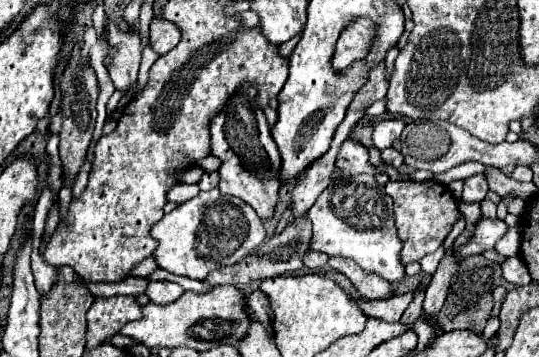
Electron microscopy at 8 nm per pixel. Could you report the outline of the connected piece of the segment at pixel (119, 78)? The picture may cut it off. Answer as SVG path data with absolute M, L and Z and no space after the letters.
M108 20L108 40L110 40L110 46L118 48L118 56L112 62L106 62L106 66L116 90L124 92L122 100L118 102L118 110L122 110L122 106L128 104L126 100L130 98L130 88L136 82L142 48L140 48L138 34L124 34L110 20Z

